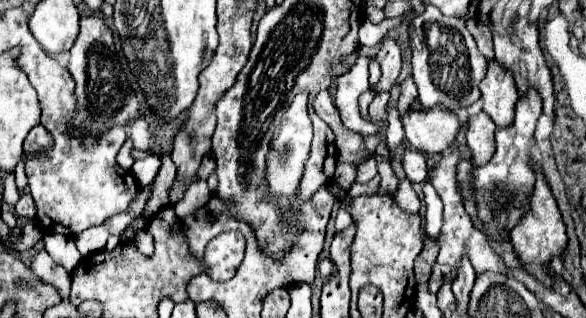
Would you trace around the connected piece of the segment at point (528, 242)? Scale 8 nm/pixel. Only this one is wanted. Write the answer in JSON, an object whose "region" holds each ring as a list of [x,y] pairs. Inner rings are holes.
{"region":[[[534,166],[534,174],[536,174],[536,184],[530,194],[530,208],[522,214],[522,220],[518,220],[518,224],[510,230],[510,240],[514,244],[516,254],[520,256],[522,264],[524,264],[524,268],[530,270],[544,284],[550,284],[550,278],[546,276],[546,270],[542,264],[546,264],[554,254],[564,252],[568,238],[566,238],[566,228],[562,222],[558,204],[556,204],[552,192],[550,192],[550,186],[538,166]]]}

